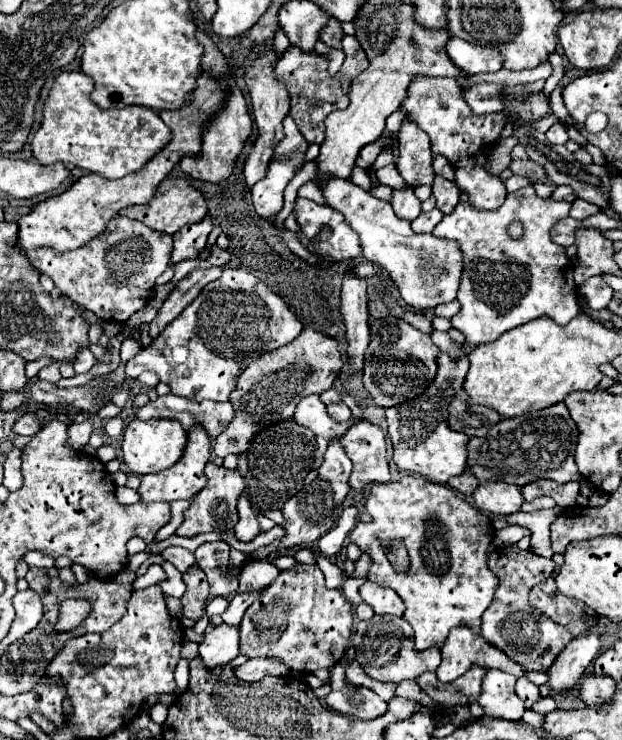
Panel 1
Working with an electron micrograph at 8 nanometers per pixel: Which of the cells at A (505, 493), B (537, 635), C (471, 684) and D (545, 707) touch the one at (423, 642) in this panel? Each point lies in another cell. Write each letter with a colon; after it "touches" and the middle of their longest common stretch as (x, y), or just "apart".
A: touches (479, 508)
B: touches (494, 591)
C: apart
D: apart

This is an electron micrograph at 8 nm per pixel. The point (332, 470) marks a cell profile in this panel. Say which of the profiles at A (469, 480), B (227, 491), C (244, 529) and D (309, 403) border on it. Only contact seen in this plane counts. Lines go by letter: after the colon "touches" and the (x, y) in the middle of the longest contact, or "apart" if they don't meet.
A: apart
B: apart
C: apart
D: touches (324, 455)

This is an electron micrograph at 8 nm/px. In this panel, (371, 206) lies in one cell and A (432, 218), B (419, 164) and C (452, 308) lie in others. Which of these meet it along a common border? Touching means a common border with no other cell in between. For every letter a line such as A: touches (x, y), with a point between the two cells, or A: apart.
A: touches (418, 232)
B: apart
C: touches (444, 303)

